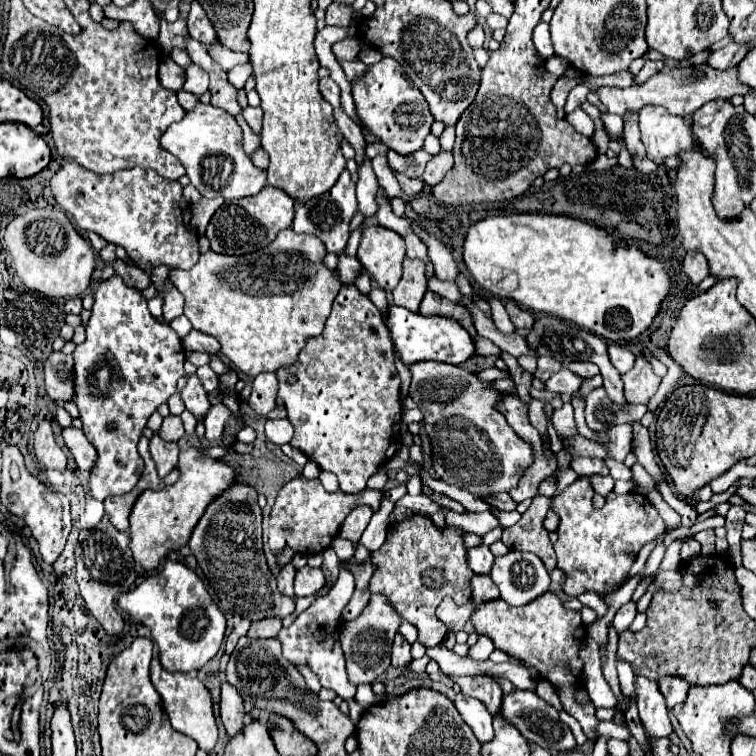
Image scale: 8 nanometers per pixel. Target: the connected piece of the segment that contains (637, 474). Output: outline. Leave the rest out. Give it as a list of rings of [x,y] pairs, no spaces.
[[[634,464],[630,469],[633,478],[638,483],[638,488],[635,490],[636,493],[646,495],[647,493],[655,489],[652,477],[640,464]]]

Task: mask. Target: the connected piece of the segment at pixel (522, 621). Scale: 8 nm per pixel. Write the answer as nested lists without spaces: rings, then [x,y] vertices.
[[[549,591],[525,607],[511,607],[503,599],[479,603],[473,613],[473,625],[477,633],[487,635],[497,649],[509,653],[509,657],[517,659],[525,667],[535,667],[537,673],[555,687],[563,709],[579,721],[587,739],[597,741],[599,721],[595,717],[595,705],[591,701],[577,703],[575,699],[575,691],[581,687],[581,673],[583,673],[583,661],[579,657],[579,649],[585,641],[585,625],[581,621],[579,611],[565,609],[559,597]]]

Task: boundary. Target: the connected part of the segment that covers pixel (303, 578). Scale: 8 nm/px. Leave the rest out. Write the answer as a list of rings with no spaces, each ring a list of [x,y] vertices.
[[[301,567],[295,575],[295,597],[309,597],[315,595],[325,585],[325,575],[321,569]]]

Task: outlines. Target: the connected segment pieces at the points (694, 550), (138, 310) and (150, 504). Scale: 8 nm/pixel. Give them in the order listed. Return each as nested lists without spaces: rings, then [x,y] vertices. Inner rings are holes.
[[[689,539],[689,541],[685,541],[685,543],[681,545],[681,559],[683,559],[683,561],[689,561],[689,559],[697,557],[699,553],[701,553],[701,545],[699,545],[697,539]]]
[[[113,275],[107,281],[97,283],[93,291],[95,303],[93,303],[93,313],[91,319],[85,327],[87,339],[75,347],[73,357],[75,357],[75,403],[81,413],[83,421],[83,433],[89,437],[93,447],[97,449],[97,465],[91,471],[89,479],[89,489],[91,495],[99,501],[105,501],[111,495],[125,495],[129,493],[141,473],[143,473],[143,459],[137,453],[137,441],[141,437],[141,431],[147,425],[147,419],[157,411],[161,403],[165,403],[171,395],[179,393],[177,389],[177,379],[187,377],[187,385],[181,391],[181,399],[185,407],[195,415],[197,421],[203,421],[211,403],[207,397],[207,391],[201,385],[197,375],[187,375],[183,369],[185,363],[185,353],[181,349],[181,339],[179,335],[167,325],[163,327],[147,309],[147,301],[141,295],[141,291],[127,287],[119,275]],[[107,421],[115,421],[115,429],[107,429]]]
[[[187,449],[179,453],[179,481],[163,491],[143,491],[131,511],[131,551],[145,569],[155,569],[169,551],[187,545],[191,531],[199,523],[207,505],[237,481],[237,471],[221,459],[211,459],[203,449]]]

